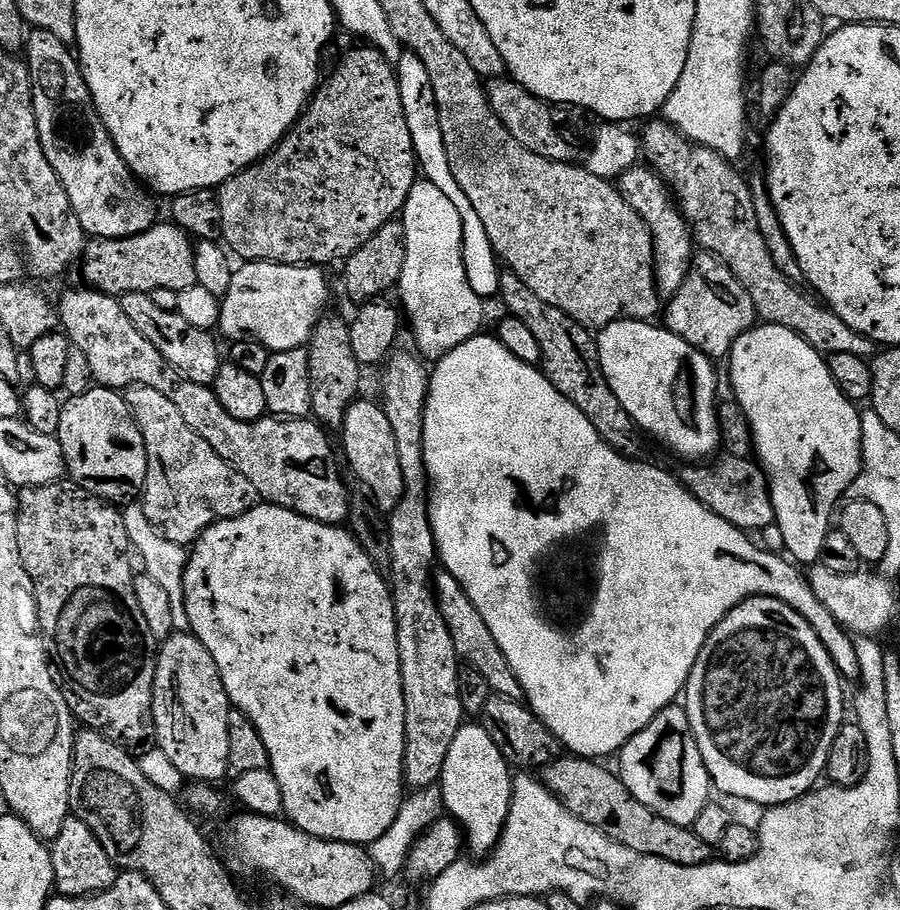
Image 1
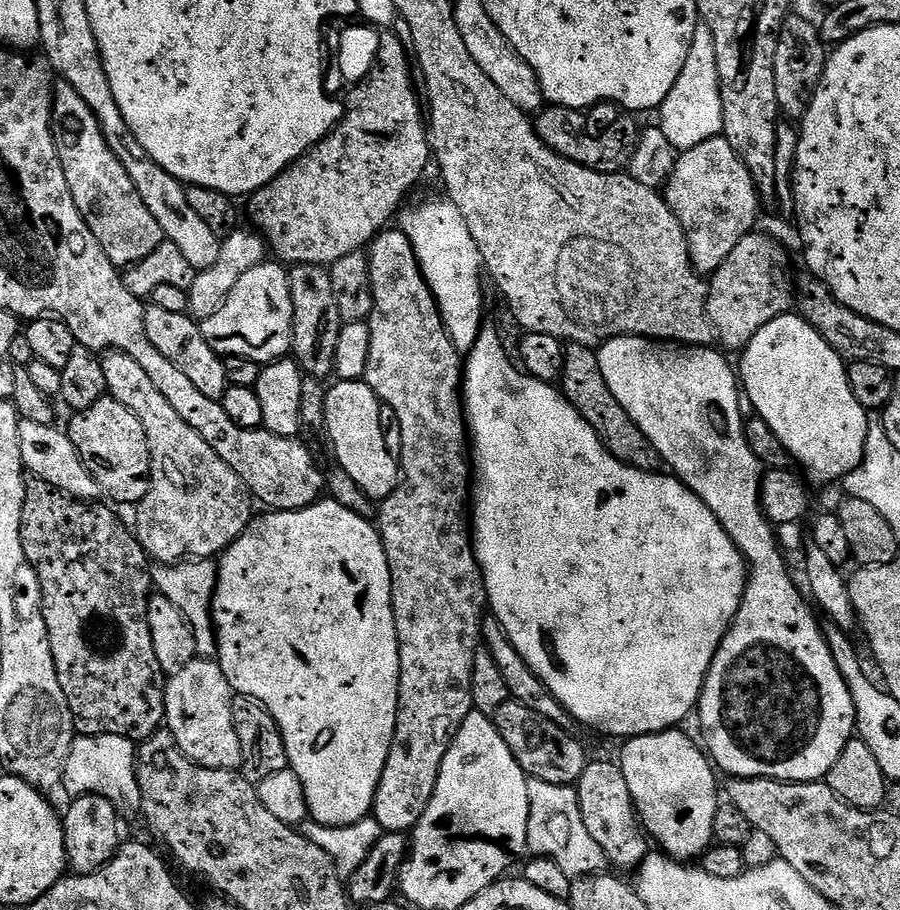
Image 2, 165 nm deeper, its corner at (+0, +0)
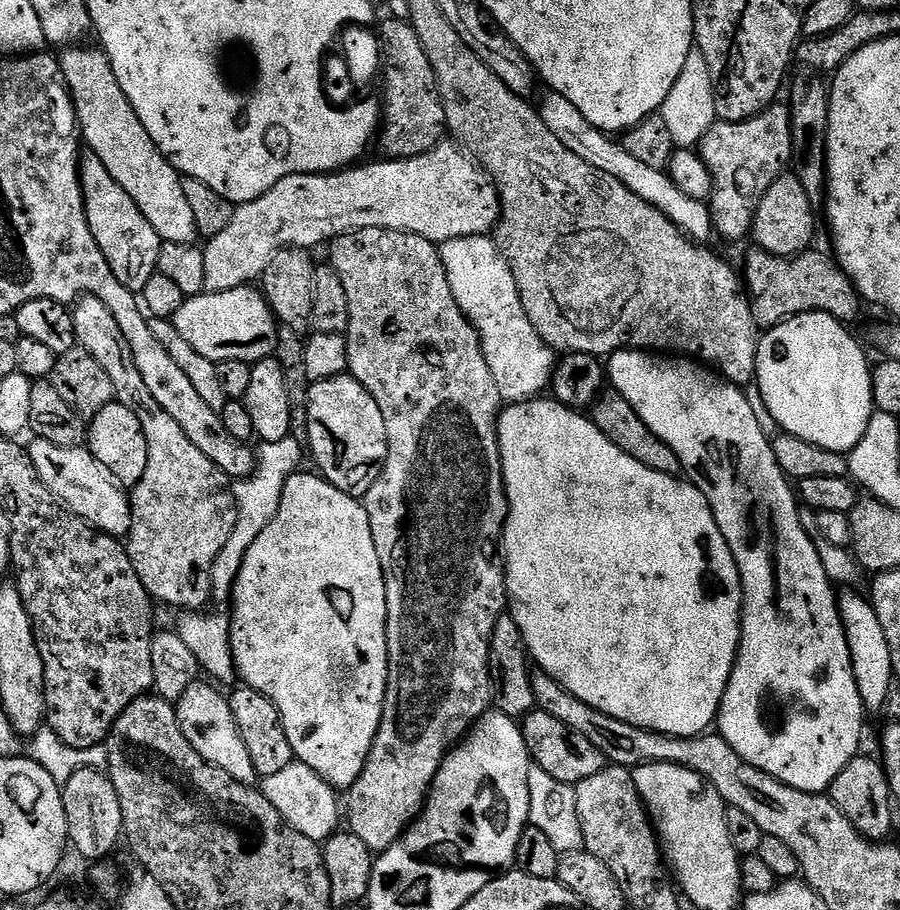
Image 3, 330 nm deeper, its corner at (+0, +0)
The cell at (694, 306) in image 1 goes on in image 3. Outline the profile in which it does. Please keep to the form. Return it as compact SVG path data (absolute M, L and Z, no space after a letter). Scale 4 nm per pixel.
M759 246L753 249L748 256L748 265L742 268L742 280L750 297L757 329L770 329L803 312L825 312L841 322L859 318L860 293L829 253L827 256L824 252L809 250L799 256L775 256Z

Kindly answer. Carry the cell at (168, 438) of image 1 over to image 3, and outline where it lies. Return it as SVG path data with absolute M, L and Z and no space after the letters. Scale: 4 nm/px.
M85 296L75 305L72 317L77 345L84 348L86 354L91 354L102 370L106 370L110 382L114 382L116 400L134 410L138 422L142 422L142 434L146 434L146 474L142 474L130 492L132 525L126 537L130 562L153 601L160 603L161 600L175 610L199 612L207 609L212 598L212 567L216 555L222 546L226 546L226 538L234 534L236 525L236 494L230 487L230 477L218 470L218 466L214 466L214 462L210 462L210 458L206 458L206 454L202 454L202 450L182 434L182 426L178 426L178 422L174 422L174 418L170 418L170 414L166 414L166 410L162 410L150 395L146 382L142 382L142 374L138 374L138 366L134 366L130 342L126 342L126 334L118 330L114 314L106 310L106 302L96 296Z

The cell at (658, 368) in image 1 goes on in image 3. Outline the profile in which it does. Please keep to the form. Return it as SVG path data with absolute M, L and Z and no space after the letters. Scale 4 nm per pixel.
M622 348L613 352L606 360L606 376L611 387L634 406L634 414L654 430L654 434L663 444L670 446L674 454L678 454L683 475L706 498L714 518L718 522L718 530L722 530L722 538L726 538L726 546L730 546L730 554L734 554L734 562L738 566L738 574L744 591L744 610L740 617L740 648L736 651L736 661L730 674L730 682L724 691L718 713L718 734L741 756L746 763L770 774L775 780L780 780L786 786L794 786L794 790L803 792L827 793L831 789L834 778L842 774L842 766L850 762L861 751L860 739L864 736L864 703L858 694L858 682L854 682L854 670L850 662L850 646L846 646L846 630L842 626L838 592L832 579L822 566L822 558L818 558L816 540L806 534L805 521L800 520L801 505L797 493L782 466L778 466L778 458L774 458L774 450L769 433L764 433L752 404L743 387L724 379L715 371L706 370L703 363L679 354L657 354L651 350Z

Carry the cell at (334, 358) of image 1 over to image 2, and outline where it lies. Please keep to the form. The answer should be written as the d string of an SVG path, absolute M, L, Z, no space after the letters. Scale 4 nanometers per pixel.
M297 264L289 271L288 281L294 302L291 355L301 372L317 378L331 377L336 370L334 353L338 350L338 334L342 327L332 273L322 264Z

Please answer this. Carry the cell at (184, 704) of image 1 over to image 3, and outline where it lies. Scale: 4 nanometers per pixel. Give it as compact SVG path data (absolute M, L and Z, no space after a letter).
M208 682L192 684L190 690L186 690L186 694L182 694L182 698L175 701L174 707L178 722L182 726L182 734L186 734L186 742L190 742L190 746L194 746L194 750L198 750L198 754L202 754L202 758L206 762L218 766L218 770L226 770L226 774L230 774L230 778L234 778L234 782L251 785L257 783L258 777L254 770L254 762L250 762L246 742L242 742L242 738L238 734L234 714L230 714L230 702L227 695L219 687L213 686Z

